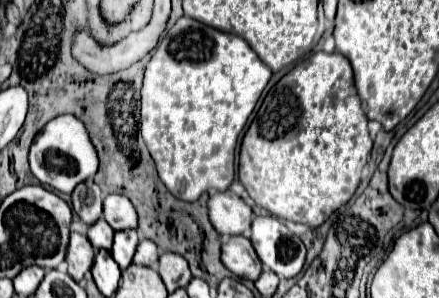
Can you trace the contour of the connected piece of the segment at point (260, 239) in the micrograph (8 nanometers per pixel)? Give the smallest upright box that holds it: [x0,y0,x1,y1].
[252,217,304,277]

